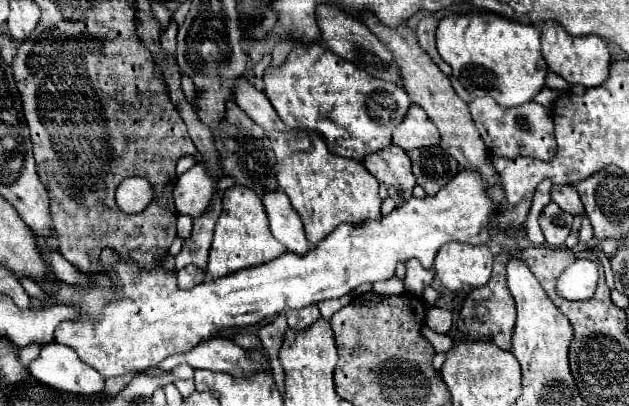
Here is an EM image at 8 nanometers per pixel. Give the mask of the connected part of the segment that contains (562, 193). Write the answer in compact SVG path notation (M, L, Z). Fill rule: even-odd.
M553 186L551 188L551 200L569 214L583 214L583 204L579 200L579 194L575 186Z

